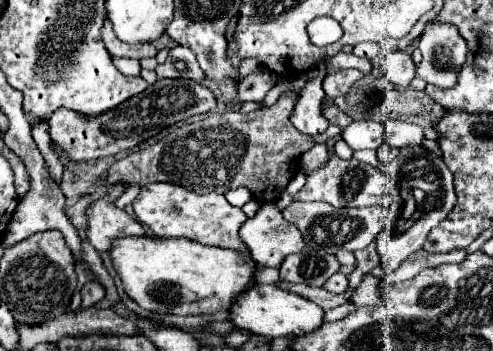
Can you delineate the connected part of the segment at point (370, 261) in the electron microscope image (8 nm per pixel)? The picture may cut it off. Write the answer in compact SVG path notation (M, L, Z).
M373 241L373 243L369 243L369 247L365 247L365 249L357 251L357 253L355 253L355 259L357 259L356 268L348 275L349 287L351 289L355 289L355 287L359 285L359 281L361 281L361 275L363 275L363 273L367 273L367 271L371 271L371 269L375 269L375 267L379 265L377 243Z

